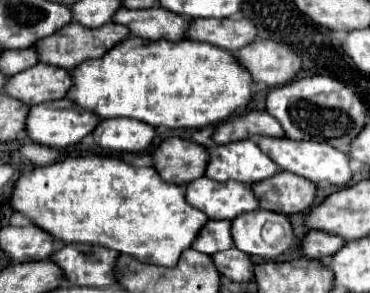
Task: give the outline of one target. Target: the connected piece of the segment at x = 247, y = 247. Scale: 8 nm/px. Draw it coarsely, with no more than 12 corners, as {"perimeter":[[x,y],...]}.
{"perimeter":[[288,216],[234,218],[238,250],[276,260],[298,248]]}

